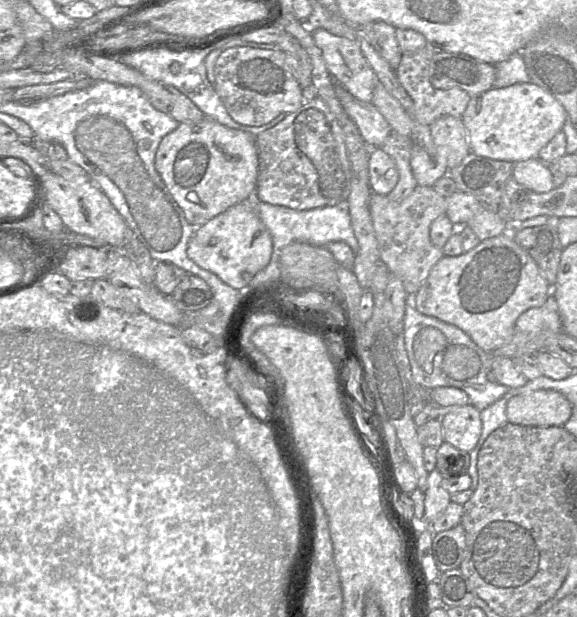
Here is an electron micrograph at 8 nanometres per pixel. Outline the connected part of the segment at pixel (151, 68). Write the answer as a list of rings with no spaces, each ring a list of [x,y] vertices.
[[[233,38],[230,40],[221,41],[211,47],[198,51],[174,52],[167,49],[139,51],[125,55],[118,61],[141,72],[143,75],[147,76],[152,80],[176,88],[189,100],[191,100],[205,114],[207,118],[210,118],[226,127],[242,130],[256,136],[277,125],[287,116],[287,114],[281,113],[275,119],[262,126],[245,126],[236,122],[229,115],[224,104],[222,103],[216,91],[214,90],[213,85],[208,80],[205,68],[205,59],[214,50],[219,49],[219,51],[221,51],[227,46],[247,46],[247,42],[250,41],[246,41],[241,38]]]

